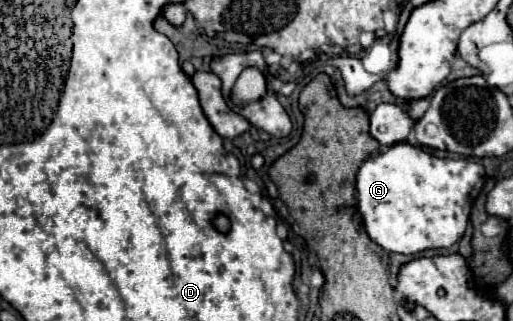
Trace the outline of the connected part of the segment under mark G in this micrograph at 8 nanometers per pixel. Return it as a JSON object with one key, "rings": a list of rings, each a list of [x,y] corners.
{"rings":[[[398,143],[360,165],[358,209],[370,239],[388,253],[416,255],[426,249],[448,249],[464,235],[472,203],[484,183],[486,171],[476,161],[440,159],[424,149]]]}

